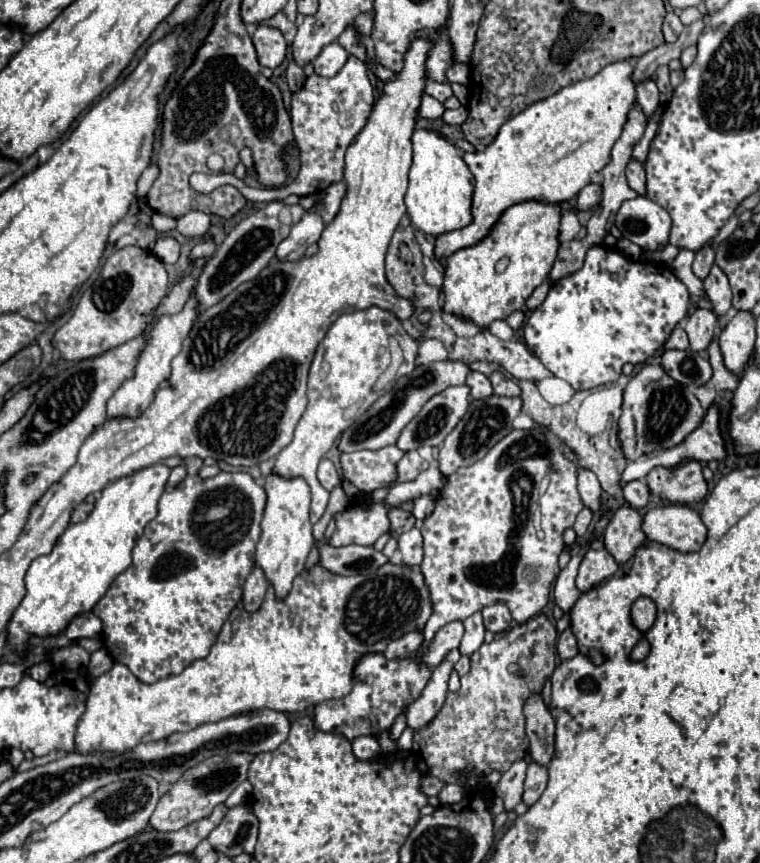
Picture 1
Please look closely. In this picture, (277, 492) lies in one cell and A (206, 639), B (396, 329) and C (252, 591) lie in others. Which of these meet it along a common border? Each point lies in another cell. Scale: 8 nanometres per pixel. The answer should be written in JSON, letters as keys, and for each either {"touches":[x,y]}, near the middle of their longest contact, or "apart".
{"A":{"touches":[261,521]},"B":{"touches":[309,487]},"C":{"touches":[263,573]}}

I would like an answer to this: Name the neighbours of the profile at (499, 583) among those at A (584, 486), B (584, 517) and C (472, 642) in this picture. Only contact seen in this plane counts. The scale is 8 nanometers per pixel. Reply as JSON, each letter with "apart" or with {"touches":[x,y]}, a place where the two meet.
{"A":{"touches":[576,486]},"B":{"touches":[577,516]},"C":{"touches":[471,614]}}

